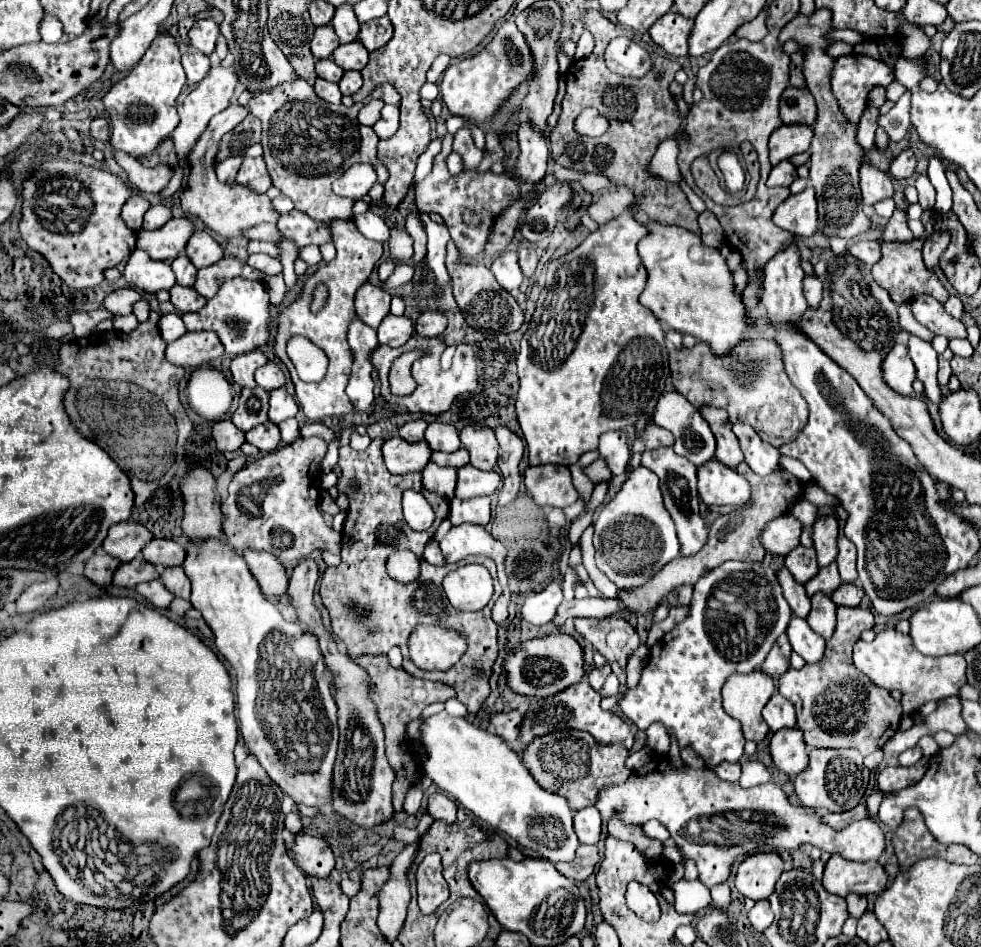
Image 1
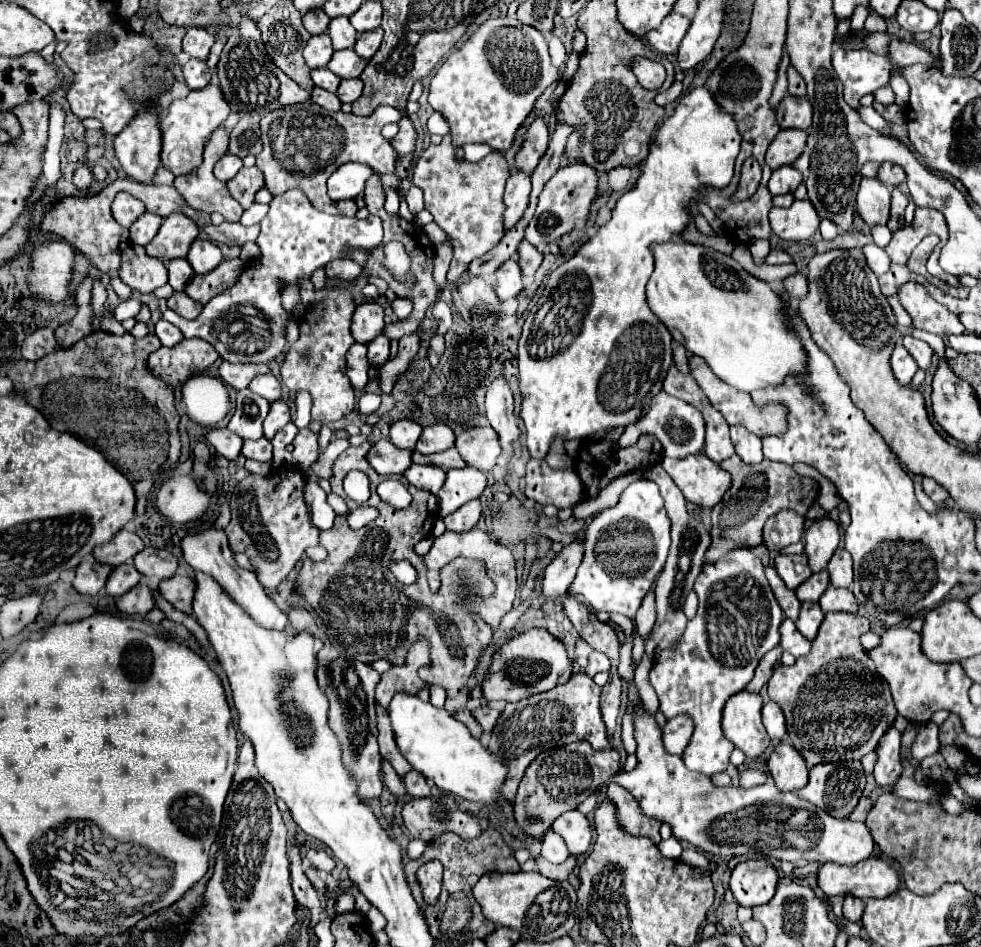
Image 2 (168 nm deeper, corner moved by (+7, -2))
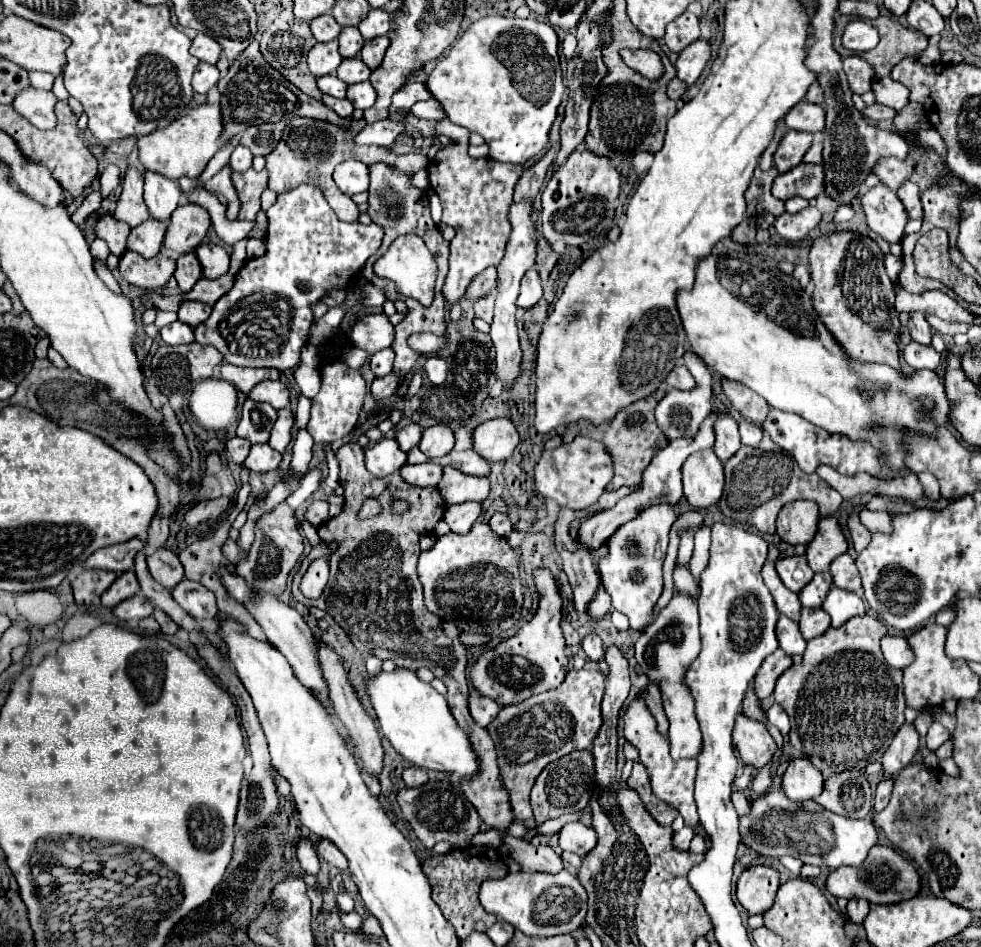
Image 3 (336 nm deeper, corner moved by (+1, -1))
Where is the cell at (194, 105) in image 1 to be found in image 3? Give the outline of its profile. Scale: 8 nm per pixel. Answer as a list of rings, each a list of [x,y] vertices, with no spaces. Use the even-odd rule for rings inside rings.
[[[208,103],[198,105],[180,119],[172,121],[168,127],[138,137],[138,161],[144,167],[144,171],[162,173],[172,181],[180,177],[194,179],[204,171],[206,163],[214,157],[216,149],[220,147],[220,133],[222,133],[220,107]]]

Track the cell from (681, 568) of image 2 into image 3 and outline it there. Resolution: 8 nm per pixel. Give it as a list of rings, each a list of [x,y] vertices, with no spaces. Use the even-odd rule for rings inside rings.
[[[674,591],[672,601],[660,611],[656,621],[648,627],[648,633],[642,633],[636,641],[636,659],[642,671],[650,681],[656,681],[662,693],[662,703],[666,717],[670,721],[670,753],[672,759],[694,759],[700,755],[702,735],[694,713],[694,697],[684,685],[684,673],[688,665],[700,653],[700,635],[698,635],[698,605],[692,597],[680,595]]]

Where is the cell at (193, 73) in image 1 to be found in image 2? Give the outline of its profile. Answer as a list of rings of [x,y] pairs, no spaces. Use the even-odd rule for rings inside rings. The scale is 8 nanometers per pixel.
[[[190,58],[186,64],[184,64],[184,78],[188,82],[188,86],[192,90],[198,90],[198,88],[204,88],[208,82],[210,82],[210,70],[206,66],[204,60],[198,60],[198,58]]]

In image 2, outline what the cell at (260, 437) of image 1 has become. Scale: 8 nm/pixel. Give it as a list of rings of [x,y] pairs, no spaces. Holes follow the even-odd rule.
[[[264,436],[260,440],[244,440],[242,454],[246,458],[254,458],[254,460],[260,460],[260,462],[270,462],[272,460],[272,444]]]

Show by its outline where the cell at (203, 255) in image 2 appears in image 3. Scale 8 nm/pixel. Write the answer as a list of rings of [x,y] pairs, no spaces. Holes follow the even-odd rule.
[[[202,243],[202,245],[198,245],[196,255],[198,255],[198,259],[200,259],[204,277],[208,277],[208,279],[218,279],[220,275],[224,275],[224,273],[228,271],[230,257],[228,257],[228,253],[226,253],[220,245]]]

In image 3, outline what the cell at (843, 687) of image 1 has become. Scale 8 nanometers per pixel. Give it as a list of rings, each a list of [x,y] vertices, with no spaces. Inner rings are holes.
[[[872,615],[852,617],[842,627],[830,627],[824,635],[808,641],[802,663],[786,669],[776,683],[776,703],[788,713],[792,723],[790,743],[802,757],[806,757],[816,769],[820,769],[824,779],[828,779],[832,773],[862,769],[878,761],[900,725],[904,723],[906,701],[902,671],[890,667],[880,651],[880,639],[886,633],[886,625]]]

